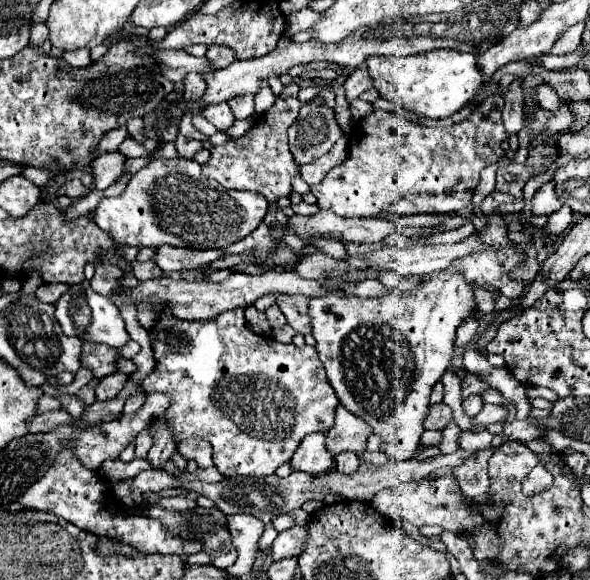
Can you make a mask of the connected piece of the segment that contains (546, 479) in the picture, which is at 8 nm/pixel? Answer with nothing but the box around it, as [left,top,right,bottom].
[522,466,553,496]

